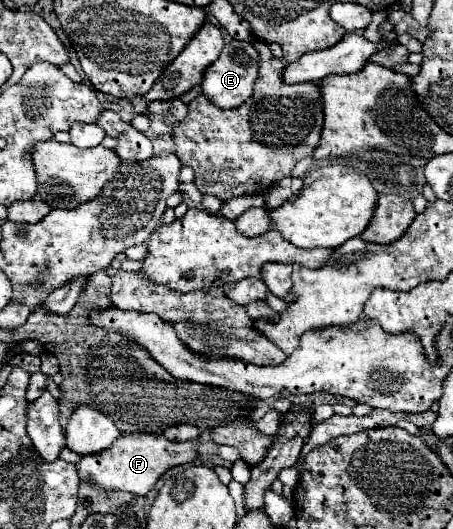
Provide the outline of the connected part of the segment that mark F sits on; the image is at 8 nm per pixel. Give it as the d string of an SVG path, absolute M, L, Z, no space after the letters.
M151 433L121 435L111 447L83 457L77 463L77 471L81 479L93 481L103 489L119 489L129 491L133 495L147 495L167 469L175 465L193 463L199 457L199 445L201 445L199 439L175 443L165 439L163 435L151 435Z

